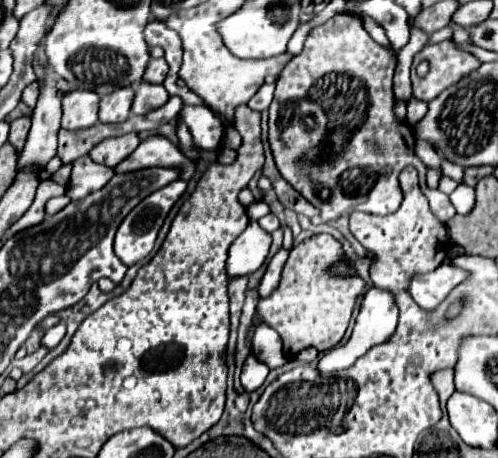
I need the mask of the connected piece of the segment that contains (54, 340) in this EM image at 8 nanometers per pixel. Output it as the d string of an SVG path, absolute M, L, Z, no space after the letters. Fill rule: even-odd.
M59 323L59 325L51 327L51 329L45 333L45 337L43 337L41 345L43 345L43 347L47 347L47 349L53 349L53 347L57 347L57 345L59 345L59 341L63 339L65 331L67 331L67 327L65 327L63 323Z

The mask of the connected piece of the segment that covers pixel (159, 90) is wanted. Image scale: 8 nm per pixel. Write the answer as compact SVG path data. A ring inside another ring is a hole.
M139 83L139 87L135 89L131 113L143 115L143 113L147 113L147 111L153 111L153 109L165 105L167 99L169 99L169 93L167 93L167 89L165 89L163 85Z

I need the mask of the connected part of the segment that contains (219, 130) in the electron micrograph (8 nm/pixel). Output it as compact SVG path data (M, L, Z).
M183 107L179 113L179 119L187 125L199 149L205 149L205 151L221 149L225 127L215 115L211 115L211 111L203 107Z

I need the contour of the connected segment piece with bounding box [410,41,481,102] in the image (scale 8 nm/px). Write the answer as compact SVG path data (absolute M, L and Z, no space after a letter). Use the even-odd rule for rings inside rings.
M441 41L437 45L427 45L413 57L413 67L410 69L411 77L416 84L416 98L429 102L437 97L443 89L451 83L457 83L459 77L469 75L475 67L479 67L479 59L471 53L459 51L451 41ZM427 59L431 63L431 71L427 77L417 77L415 67Z

